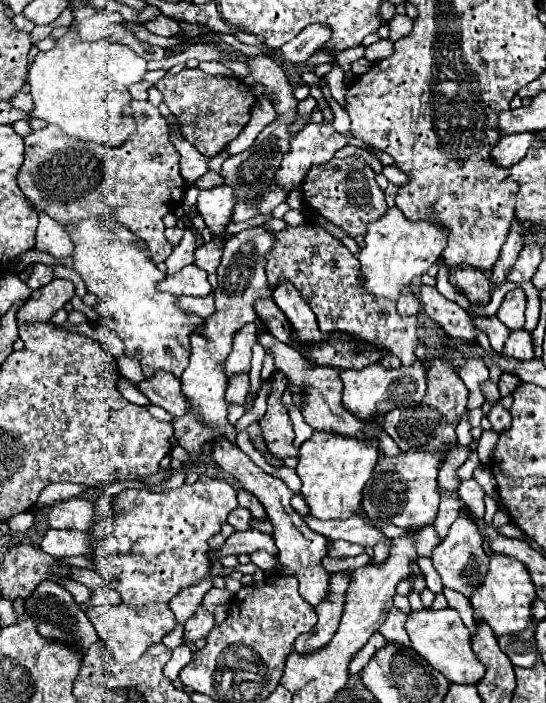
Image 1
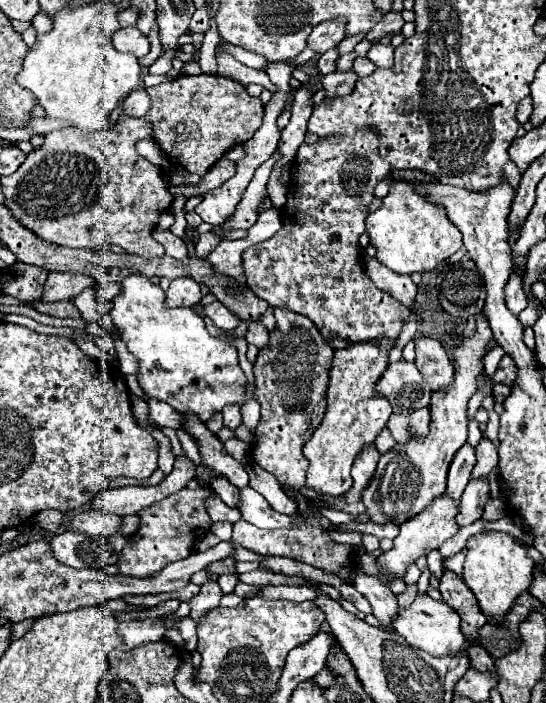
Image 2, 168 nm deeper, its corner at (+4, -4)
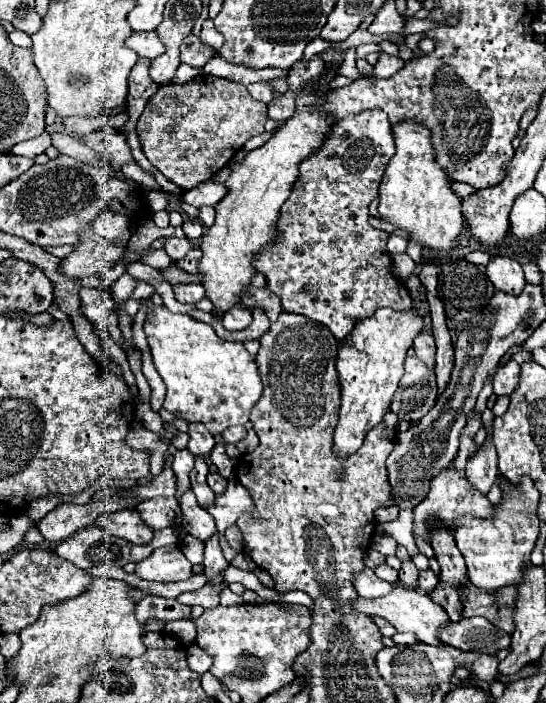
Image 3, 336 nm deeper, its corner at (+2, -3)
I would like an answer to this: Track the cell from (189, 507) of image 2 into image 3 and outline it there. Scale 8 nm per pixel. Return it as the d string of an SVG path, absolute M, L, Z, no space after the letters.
M160 547L148 559L140 561L136 567L136 575L146 581L172 583L184 581L192 575L192 565L180 551L180 547Z

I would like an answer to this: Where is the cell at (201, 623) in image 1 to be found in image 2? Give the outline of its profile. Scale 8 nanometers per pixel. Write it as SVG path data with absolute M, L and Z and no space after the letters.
M212 574L212 578L206 582L206 584L202 584L202 590L194 596L194 598L190 598L190 618L196 622L196 624L200 624L202 622L202 618L212 610L212 608L216 608L218 604L220 604L220 598L222 598L222 592L220 592L220 588L218 588L218 584L216 584L216 574Z

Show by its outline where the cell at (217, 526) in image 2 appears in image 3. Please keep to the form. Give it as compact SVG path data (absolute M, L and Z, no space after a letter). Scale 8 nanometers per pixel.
M192 491L184 493L182 501L180 501L180 507L182 507L182 525L184 529L190 535L194 535L196 539L200 541L206 541L208 535L214 535L216 531L216 525L214 525L214 519L208 511L204 511Z

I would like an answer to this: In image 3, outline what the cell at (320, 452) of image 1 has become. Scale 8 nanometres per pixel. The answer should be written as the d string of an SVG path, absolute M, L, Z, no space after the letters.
M390 307L378 309L370 319L358 321L346 341L342 341L338 351L338 375L342 387L342 407L338 427L334 431L334 453L338 457L348 457L356 453L366 433L382 421L386 407L392 401L398 381L404 373L406 351L412 347L414 337L424 329L424 319L416 309L392 311Z

